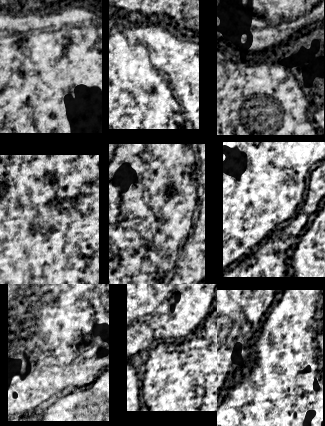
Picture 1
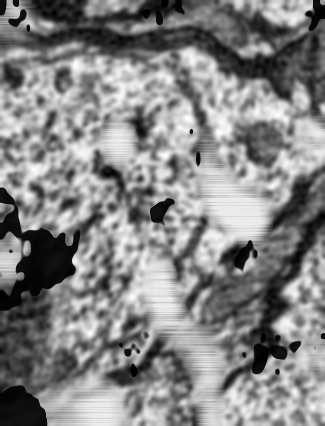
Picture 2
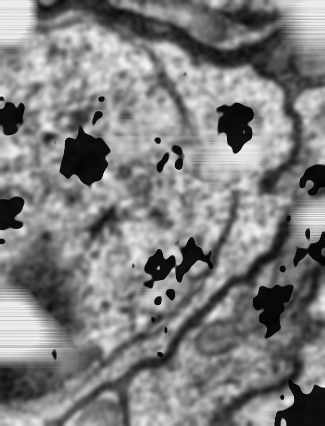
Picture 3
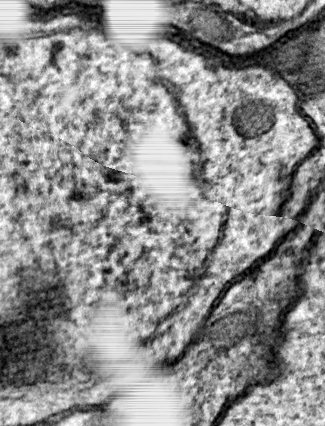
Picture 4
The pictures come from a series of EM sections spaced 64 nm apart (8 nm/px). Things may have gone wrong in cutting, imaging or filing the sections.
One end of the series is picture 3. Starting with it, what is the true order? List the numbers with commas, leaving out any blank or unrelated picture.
3, 2, 4, 1

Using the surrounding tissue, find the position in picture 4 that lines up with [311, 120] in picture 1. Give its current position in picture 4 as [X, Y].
[304, 115]

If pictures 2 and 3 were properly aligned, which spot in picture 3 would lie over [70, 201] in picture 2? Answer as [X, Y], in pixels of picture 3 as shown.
[78, 195]

